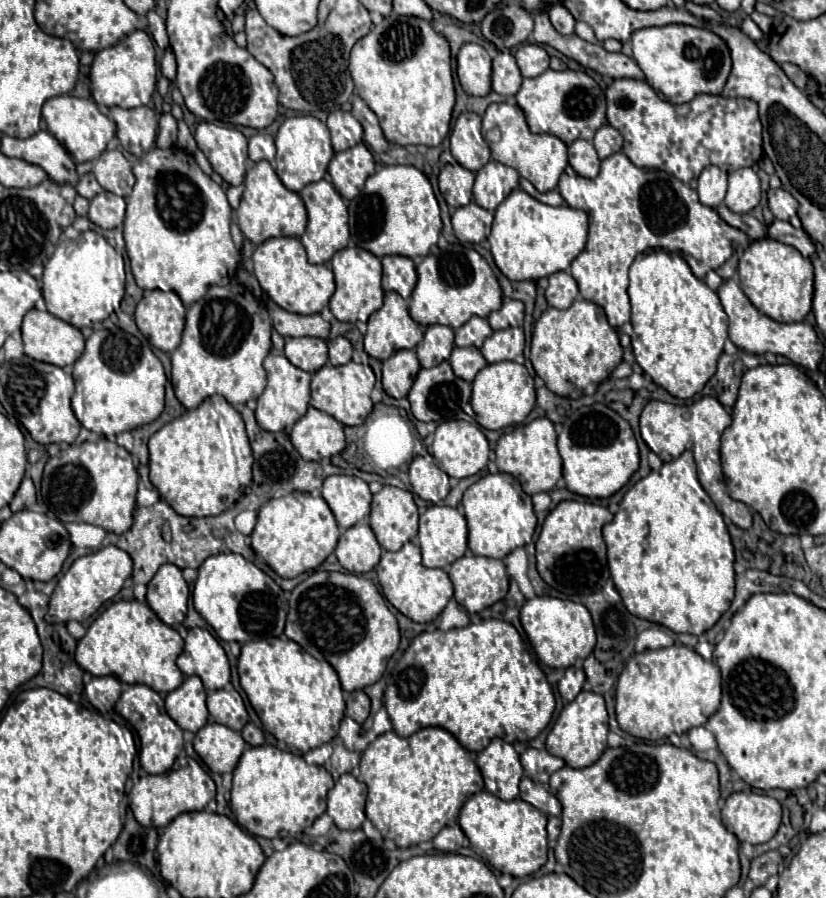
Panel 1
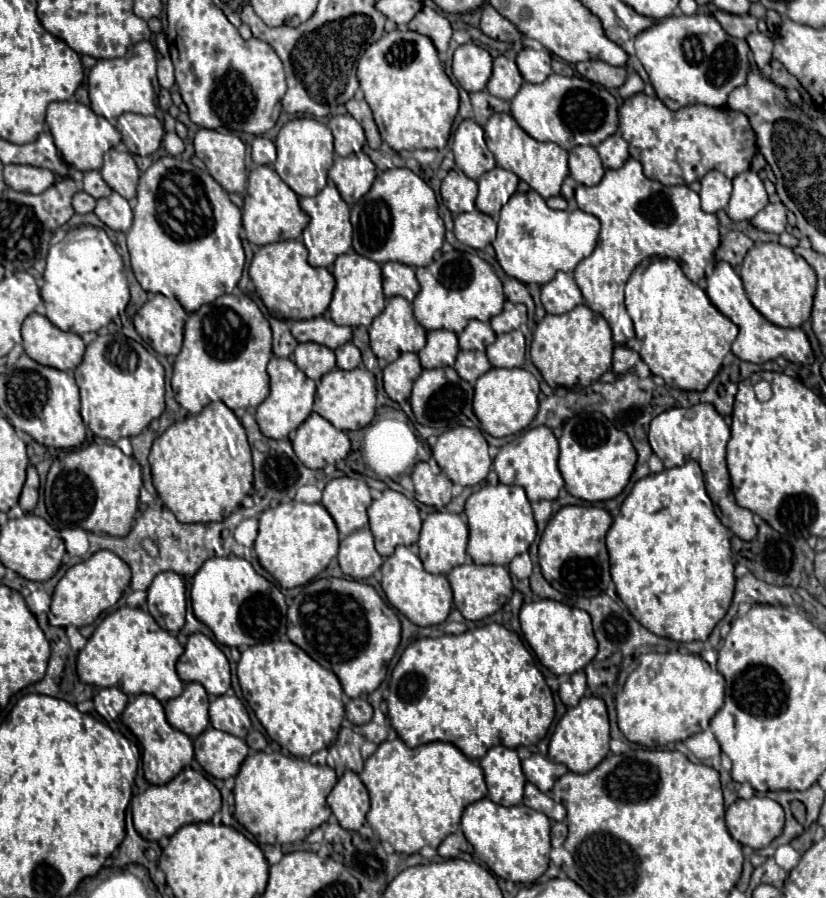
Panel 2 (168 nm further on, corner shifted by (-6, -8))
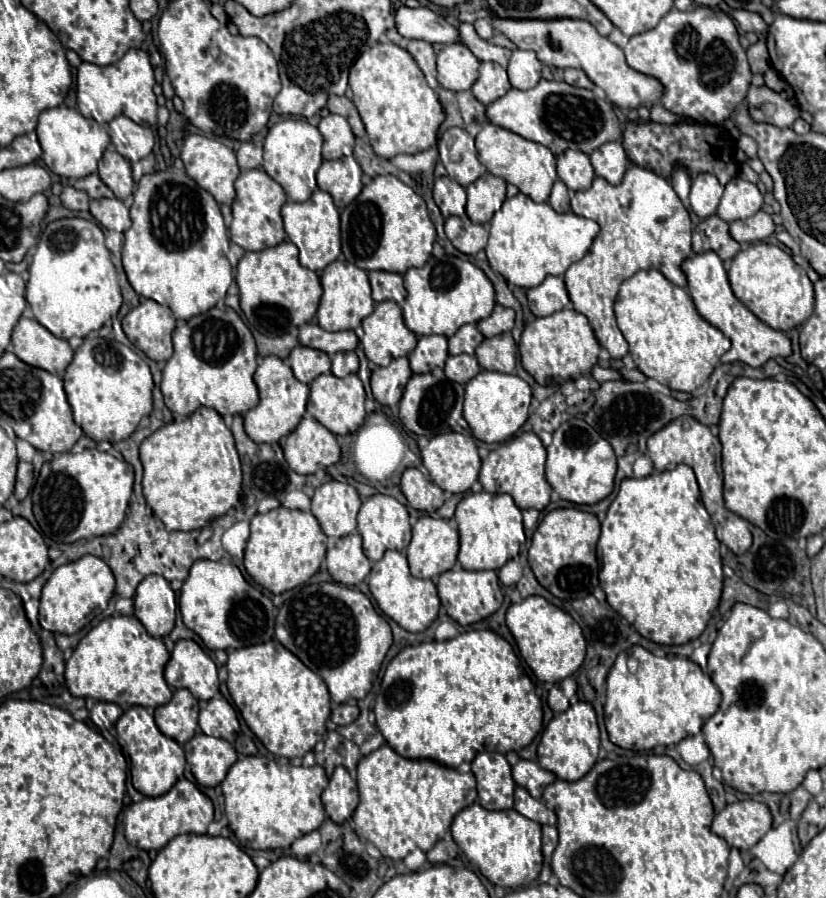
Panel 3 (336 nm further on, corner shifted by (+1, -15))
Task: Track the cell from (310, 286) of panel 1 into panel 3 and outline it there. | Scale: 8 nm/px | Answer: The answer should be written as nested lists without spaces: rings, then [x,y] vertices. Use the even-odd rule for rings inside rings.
[[[283,241],[275,247],[245,253],[237,263],[235,281],[239,287],[241,309],[245,313],[247,325],[263,335],[275,337],[289,331],[289,327],[301,327],[309,323],[319,307],[323,295],[321,281],[315,271],[299,265],[299,251],[291,241]]]

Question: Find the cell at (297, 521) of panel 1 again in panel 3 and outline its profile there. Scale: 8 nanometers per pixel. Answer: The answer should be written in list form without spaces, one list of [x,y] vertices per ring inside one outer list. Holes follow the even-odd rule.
[[[287,507],[273,509],[251,519],[251,537],[245,547],[245,569],[249,577],[269,589],[273,595],[307,583],[317,571],[327,551],[327,535],[321,531],[313,513],[291,511]]]

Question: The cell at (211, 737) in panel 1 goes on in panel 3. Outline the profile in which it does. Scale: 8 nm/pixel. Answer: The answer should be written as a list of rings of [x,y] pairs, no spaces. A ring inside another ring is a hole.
[[[197,733],[183,745],[183,749],[191,773],[195,775],[197,783],[205,787],[219,785],[225,779],[229,767],[237,761],[237,753],[229,741],[209,737],[205,733]]]

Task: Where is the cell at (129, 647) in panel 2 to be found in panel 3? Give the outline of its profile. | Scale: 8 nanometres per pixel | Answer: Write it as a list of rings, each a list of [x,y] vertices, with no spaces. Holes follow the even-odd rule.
[[[111,615],[95,625],[75,647],[65,669],[67,689],[75,697],[93,697],[117,705],[159,707],[173,697],[163,677],[167,661],[169,651],[165,643],[151,637],[137,617]]]

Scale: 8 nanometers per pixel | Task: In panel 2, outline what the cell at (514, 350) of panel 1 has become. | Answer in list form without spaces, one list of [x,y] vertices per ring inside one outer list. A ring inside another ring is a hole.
[[[520,330],[498,334],[496,340],[486,348],[488,360],[494,368],[516,368],[524,362],[526,342]]]

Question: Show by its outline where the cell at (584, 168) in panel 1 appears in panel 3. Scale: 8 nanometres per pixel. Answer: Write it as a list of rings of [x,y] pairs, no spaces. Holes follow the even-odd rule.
[[[573,149],[563,151],[557,157],[557,173],[569,191],[585,191],[591,187],[595,179],[595,171],[591,167],[589,155]]]

